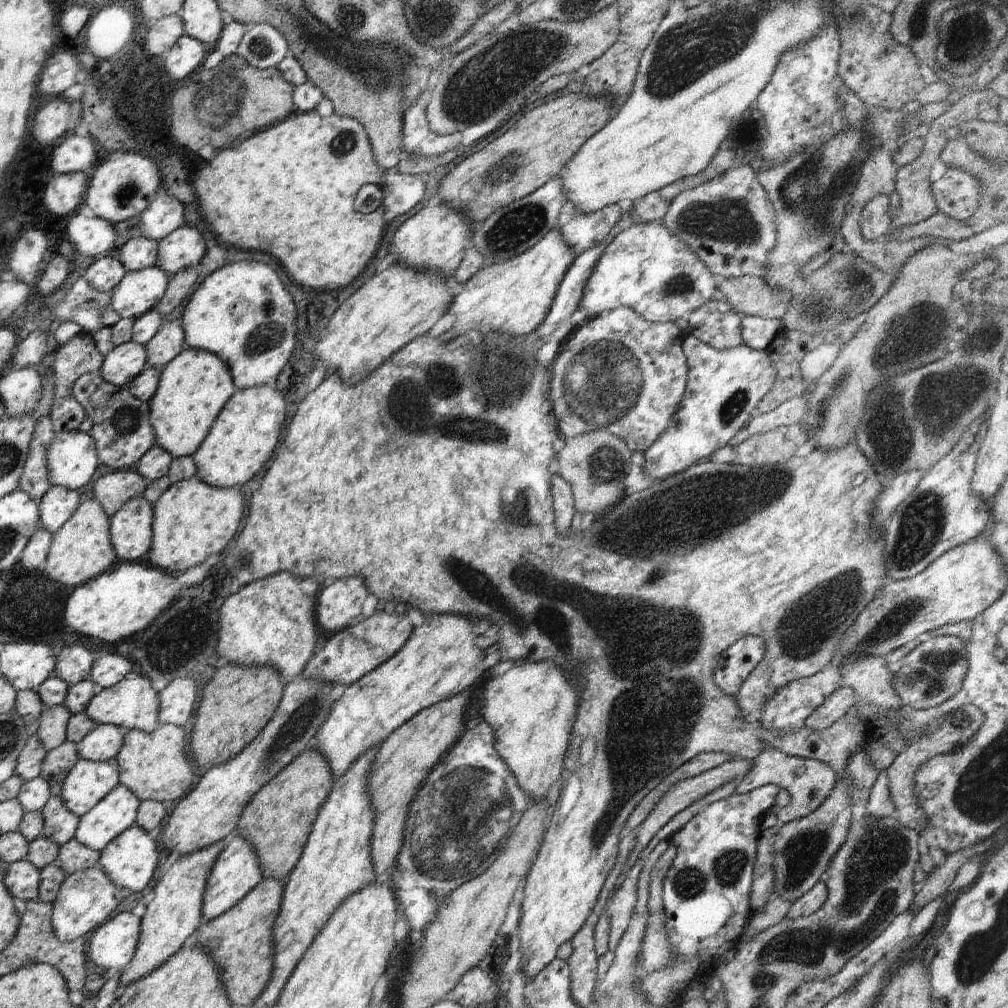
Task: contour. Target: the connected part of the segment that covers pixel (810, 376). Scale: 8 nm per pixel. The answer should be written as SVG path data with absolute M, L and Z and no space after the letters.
M837 339L833 343L822 343L814 350L804 356L800 362L800 374L808 383L808 388L812 388L815 382L834 364L840 349L841 340Z

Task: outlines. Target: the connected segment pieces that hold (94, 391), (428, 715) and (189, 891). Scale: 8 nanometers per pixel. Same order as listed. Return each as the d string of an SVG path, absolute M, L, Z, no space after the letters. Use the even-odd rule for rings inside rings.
M86 373L74 383L72 395L92 420L88 434L94 439L100 464L116 470L128 469L155 444L149 403L138 400L128 388L106 382L99 373Z
M468 692L440 701L415 714L380 744L369 766L369 800L373 807L374 826L371 834L371 859L375 874L395 868L402 848L402 835L409 805L436 762L450 750L465 730L464 711Z
M229 839L221 840L194 851L189 856L178 858L172 868L162 876L146 901L146 912L141 918L140 936L134 956L119 976L121 989L156 970L195 936L197 928L202 924L202 901L210 867L228 841Z

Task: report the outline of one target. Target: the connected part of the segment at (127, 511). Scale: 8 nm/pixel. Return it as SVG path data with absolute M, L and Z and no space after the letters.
M143 496L131 498L110 518L110 540L118 561L136 562L151 549L153 505Z

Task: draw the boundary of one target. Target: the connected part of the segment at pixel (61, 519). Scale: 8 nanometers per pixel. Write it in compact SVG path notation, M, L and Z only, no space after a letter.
M53 486L38 501L39 526L54 534L74 514L80 504L78 491Z

